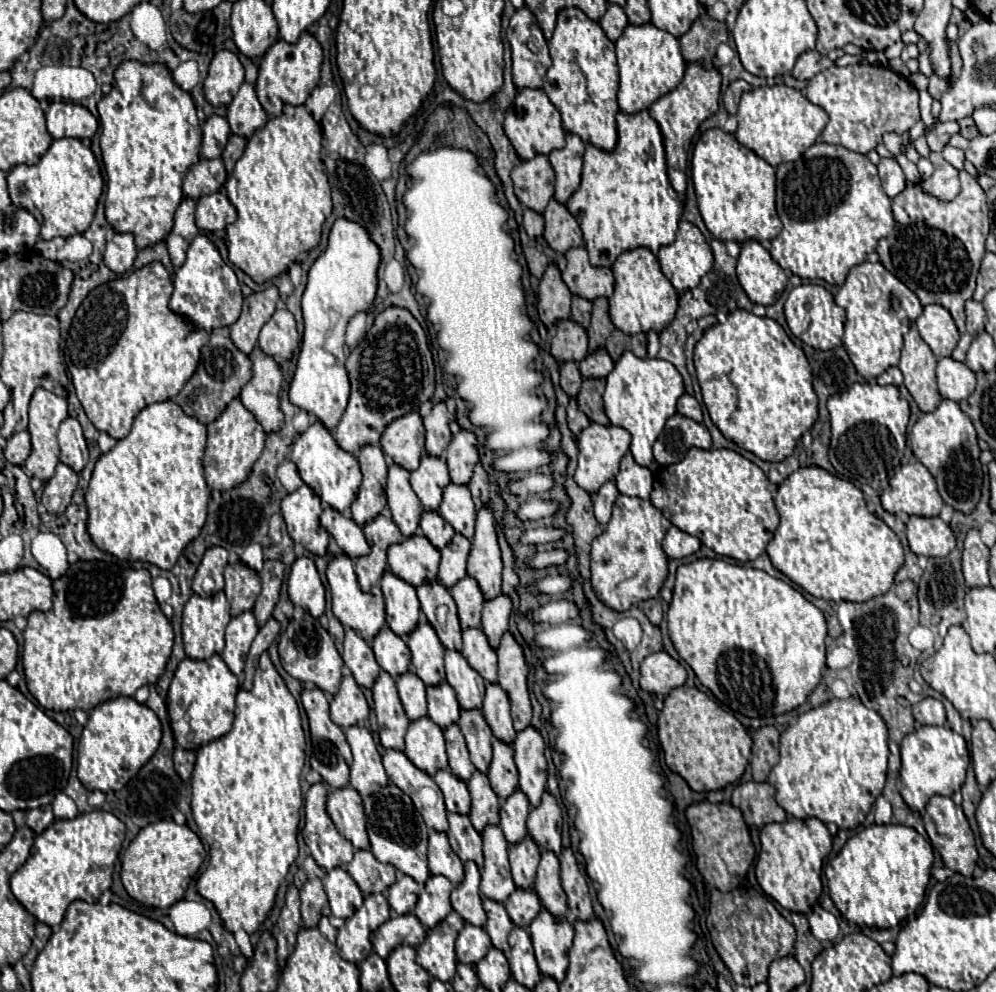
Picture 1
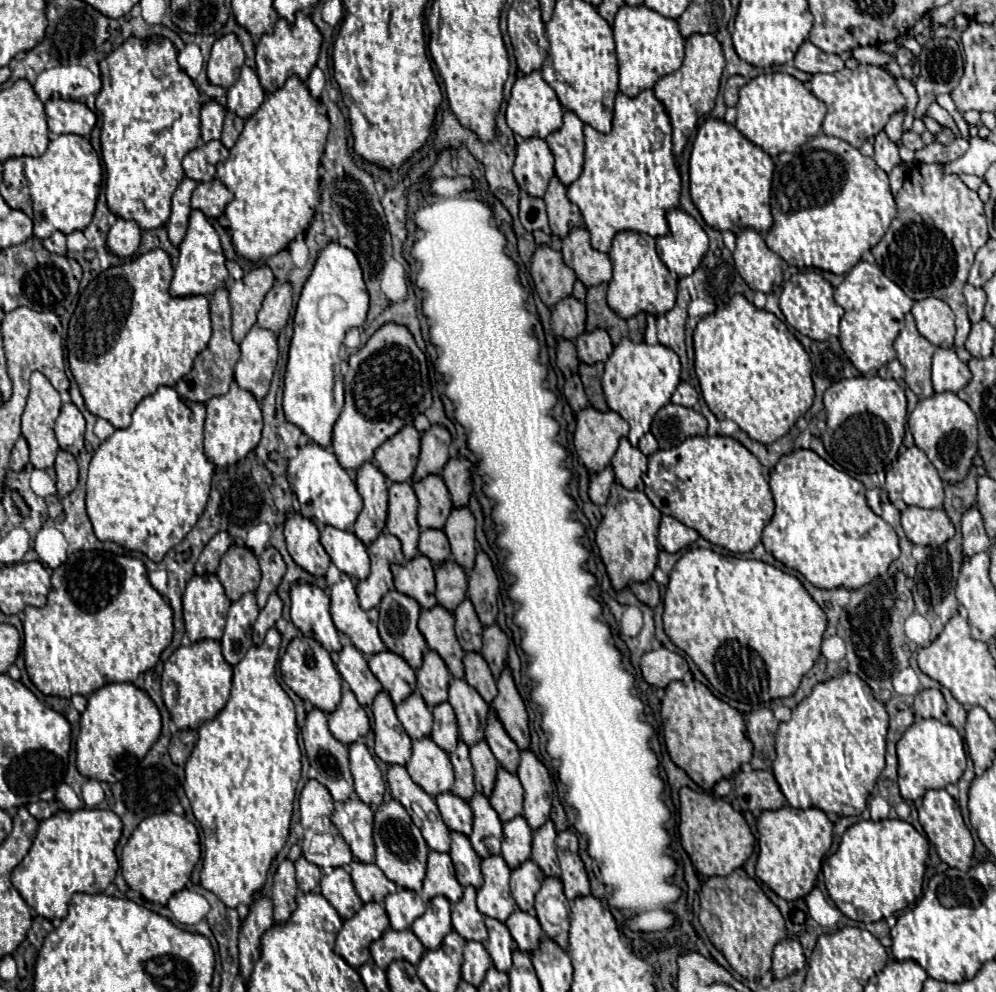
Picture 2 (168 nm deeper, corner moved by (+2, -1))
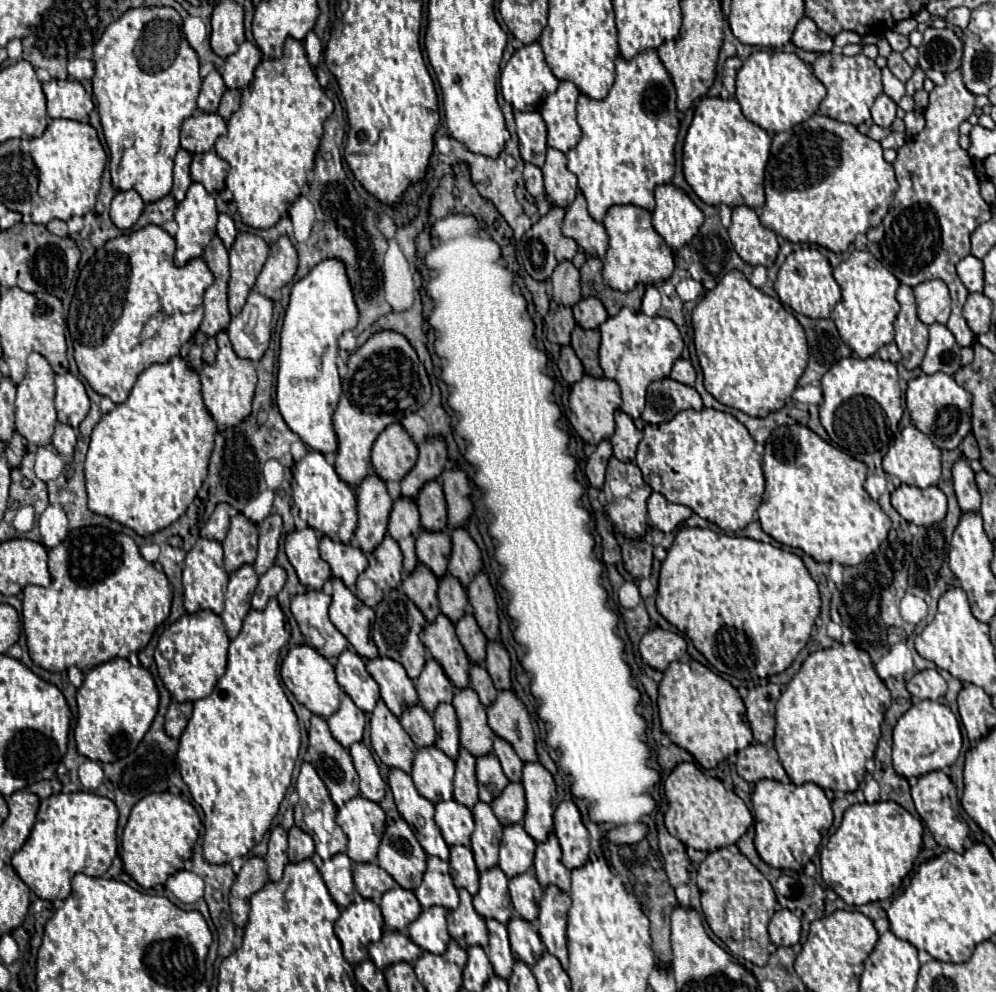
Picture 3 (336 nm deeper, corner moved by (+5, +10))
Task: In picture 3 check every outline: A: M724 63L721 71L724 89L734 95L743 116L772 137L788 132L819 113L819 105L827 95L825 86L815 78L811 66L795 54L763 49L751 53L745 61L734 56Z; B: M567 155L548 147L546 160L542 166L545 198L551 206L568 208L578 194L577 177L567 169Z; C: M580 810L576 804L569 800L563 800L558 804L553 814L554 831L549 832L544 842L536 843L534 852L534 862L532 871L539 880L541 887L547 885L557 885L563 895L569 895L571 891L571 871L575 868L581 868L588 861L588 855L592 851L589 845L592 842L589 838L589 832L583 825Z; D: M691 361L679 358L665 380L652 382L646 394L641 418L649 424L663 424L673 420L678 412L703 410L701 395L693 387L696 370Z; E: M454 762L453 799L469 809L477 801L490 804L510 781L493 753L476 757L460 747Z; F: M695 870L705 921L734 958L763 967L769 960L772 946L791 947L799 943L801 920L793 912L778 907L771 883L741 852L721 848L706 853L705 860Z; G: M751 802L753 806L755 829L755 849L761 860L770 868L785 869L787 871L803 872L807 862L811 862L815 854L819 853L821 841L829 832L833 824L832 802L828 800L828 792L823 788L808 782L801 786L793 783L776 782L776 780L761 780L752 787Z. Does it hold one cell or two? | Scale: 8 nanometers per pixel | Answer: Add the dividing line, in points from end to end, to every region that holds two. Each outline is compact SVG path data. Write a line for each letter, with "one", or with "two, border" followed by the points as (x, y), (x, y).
A: two, border (744, 61), (740, 65), (735, 77), (735, 94)
B: one
C: two, border (554, 831), (561, 850), (560, 861), (570, 871)
D: two, border (667, 377), (680, 381), (692, 387)
E: two, border (476, 757), (475, 779), (479, 800)
F: two, border (778, 907), (767, 924), (767, 933), (771, 946)
G: one

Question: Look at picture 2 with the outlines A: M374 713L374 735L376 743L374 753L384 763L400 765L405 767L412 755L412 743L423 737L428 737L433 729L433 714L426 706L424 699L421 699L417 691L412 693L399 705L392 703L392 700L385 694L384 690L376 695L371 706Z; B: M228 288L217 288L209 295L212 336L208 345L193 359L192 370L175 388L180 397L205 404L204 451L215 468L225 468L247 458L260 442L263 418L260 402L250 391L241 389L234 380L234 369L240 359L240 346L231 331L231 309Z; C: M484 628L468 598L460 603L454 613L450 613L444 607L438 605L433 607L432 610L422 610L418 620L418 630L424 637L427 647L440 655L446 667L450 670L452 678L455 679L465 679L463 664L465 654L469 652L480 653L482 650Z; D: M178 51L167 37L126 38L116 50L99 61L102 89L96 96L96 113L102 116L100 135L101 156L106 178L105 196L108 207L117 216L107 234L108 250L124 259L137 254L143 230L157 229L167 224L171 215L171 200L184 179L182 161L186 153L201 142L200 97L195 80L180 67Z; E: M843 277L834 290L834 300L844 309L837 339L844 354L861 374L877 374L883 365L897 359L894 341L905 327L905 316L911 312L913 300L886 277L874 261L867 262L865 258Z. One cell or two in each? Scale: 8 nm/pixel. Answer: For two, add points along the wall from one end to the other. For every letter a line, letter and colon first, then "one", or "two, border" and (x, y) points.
A: two, border (395, 706), (395, 715), (405, 732), (413, 740)
B: two, border (233, 379), (223, 394), (212, 396), (204, 403)
C: two, border (453, 613), (455, 636), (465, 653)
D: two, border (117, 217), (132, 218), (142, 230)
E: one

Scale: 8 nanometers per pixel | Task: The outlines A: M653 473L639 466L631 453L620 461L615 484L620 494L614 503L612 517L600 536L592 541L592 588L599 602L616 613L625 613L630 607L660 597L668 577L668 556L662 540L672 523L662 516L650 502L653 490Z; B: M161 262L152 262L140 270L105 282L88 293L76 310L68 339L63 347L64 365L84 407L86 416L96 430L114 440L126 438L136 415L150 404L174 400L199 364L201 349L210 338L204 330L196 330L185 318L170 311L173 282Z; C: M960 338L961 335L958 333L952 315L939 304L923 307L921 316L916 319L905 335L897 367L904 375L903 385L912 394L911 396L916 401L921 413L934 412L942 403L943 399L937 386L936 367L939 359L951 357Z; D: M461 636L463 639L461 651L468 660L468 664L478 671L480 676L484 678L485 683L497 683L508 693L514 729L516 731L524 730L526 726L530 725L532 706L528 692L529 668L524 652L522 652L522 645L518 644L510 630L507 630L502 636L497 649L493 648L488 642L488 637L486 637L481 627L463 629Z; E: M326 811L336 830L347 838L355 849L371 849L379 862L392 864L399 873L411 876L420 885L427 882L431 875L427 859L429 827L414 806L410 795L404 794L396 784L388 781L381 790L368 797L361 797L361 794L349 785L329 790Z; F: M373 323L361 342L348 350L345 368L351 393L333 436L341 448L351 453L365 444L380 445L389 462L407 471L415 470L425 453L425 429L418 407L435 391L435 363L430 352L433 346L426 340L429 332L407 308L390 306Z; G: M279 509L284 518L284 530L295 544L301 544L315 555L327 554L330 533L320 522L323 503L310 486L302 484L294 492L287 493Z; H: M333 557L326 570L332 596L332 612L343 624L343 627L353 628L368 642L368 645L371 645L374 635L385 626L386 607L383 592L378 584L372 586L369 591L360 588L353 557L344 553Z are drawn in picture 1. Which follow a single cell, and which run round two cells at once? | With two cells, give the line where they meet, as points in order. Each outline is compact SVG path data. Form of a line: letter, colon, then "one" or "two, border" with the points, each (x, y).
A: two, border (620, 494), (634, 496), (648, 500)
B: one
C: two, border (914, 323), (919, 336), (938, 359)
D: two, border (497, 649), (496, 666), (497, 682)
E: two, border (363, 797), (362, 807), (370, 848)
F: two, border (417, 411), (408, 411), (392, 420), (381, 433), (379, 444)
G: one
H: one

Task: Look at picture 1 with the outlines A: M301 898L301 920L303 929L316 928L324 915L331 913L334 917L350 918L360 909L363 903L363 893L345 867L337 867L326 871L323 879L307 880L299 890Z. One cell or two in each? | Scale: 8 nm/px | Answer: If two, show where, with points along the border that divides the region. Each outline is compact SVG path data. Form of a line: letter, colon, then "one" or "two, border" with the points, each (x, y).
A: two, border (321, 879), (326, 896), (330, 912)

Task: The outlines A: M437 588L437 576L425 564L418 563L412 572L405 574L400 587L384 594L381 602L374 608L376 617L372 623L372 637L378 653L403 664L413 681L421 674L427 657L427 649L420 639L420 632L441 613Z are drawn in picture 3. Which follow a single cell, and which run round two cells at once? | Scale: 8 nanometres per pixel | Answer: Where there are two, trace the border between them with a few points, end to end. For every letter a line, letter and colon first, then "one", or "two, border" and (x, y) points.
A: two, border (400, 587), (414, 604), (428, 621)

